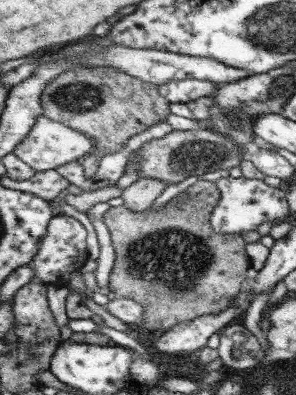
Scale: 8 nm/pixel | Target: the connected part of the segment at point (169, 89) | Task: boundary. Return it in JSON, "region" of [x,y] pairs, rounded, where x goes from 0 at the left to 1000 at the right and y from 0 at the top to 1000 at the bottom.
{"region":[[[578,203],[534,215],[534,230],[574,261],[615,261],[682,243],[723,243],[733,218],[699,203]]]}

